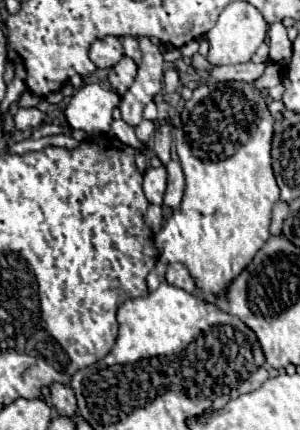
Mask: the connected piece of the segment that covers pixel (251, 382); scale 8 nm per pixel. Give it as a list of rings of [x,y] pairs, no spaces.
[[[258,367],[246,381],[242,381],[240,383],[240,387],[238,387],[238,391],[240,393],[250,393],[250,391],[256,391],[264,381],[268,379],[268,371],[266,371],[266,367]]]

